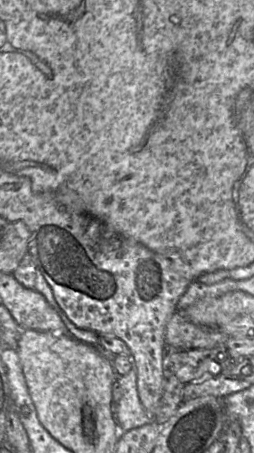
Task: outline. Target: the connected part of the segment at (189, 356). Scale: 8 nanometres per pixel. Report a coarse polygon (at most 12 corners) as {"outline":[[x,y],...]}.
{"outline":[[223,345],[166,347],[165,370],[186,384],[214,377],[237,360]]}

